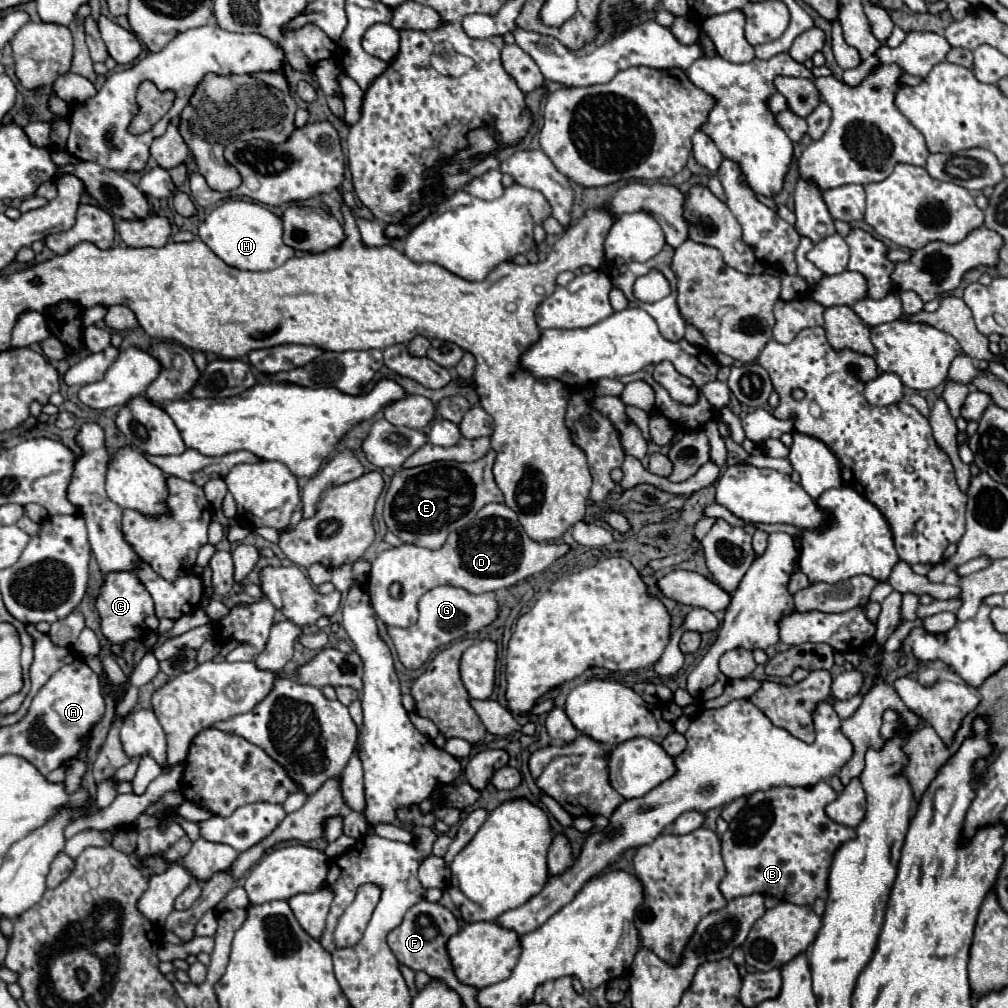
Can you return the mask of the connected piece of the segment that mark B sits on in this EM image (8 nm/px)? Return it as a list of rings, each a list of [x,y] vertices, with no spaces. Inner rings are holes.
[[[820,781],[812,787],[772,787],[768,791],[756,791],[748,797],[748,807],[744,807],[732,821],[730,821],[730,827],[728,831],[722,835],[722,857],[724,857],[724,863],[726,863],[726,877],[722,879],[720,883],[720,891],[724,893],[726,899],[734,899],[734,897],[744,897],[744,895],[752,895],[752,893],[760,893],[760,895],[770,895],[770,897],[776,897],[780,901],[788,901],[788,903],[794,903],[794,905],[812,905],[818,897],[820,899],[826,899],[828,895],[828,871],[830,871],[830,863],[832,863],[832,855],[834,851],[846,843],[848,839],[854,839],[854,829],[850,827],[844,827],[844,825],[838,825],[834,823],[830,817],[826,817],[824,813],[824,807],[836,799],[836,791],[826,783],[826,781]]]

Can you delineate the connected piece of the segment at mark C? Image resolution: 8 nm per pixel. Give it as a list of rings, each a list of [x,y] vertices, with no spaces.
[[[112,571],[110,575],[104,577],[104,583],[96,597],[96,609],[100,615],[102,633],[110,645],[110,653],[118,657],[122,655],[124,643],[146,637],[148,627],[144,619],[154,615],[154,601],[150,599],[150,593],[146,591],[146,587],[138,583],[138,575],[134,575],[134,571]]]

